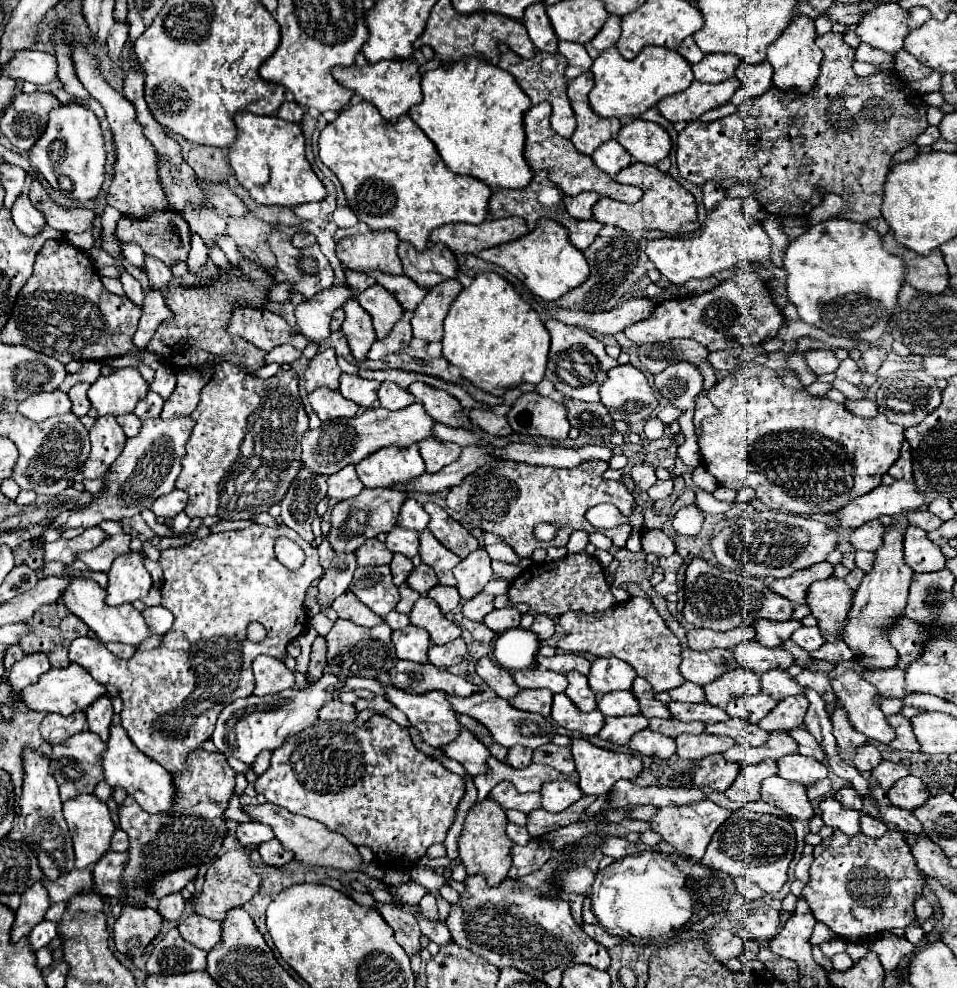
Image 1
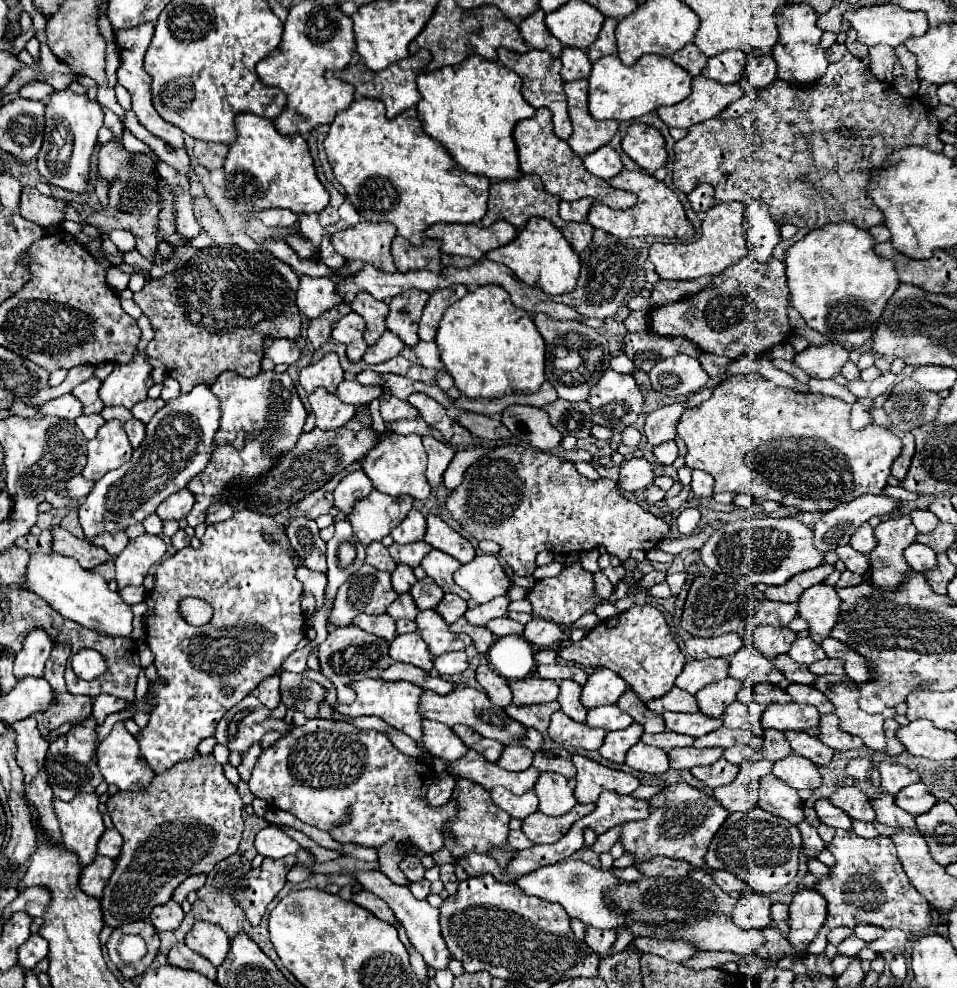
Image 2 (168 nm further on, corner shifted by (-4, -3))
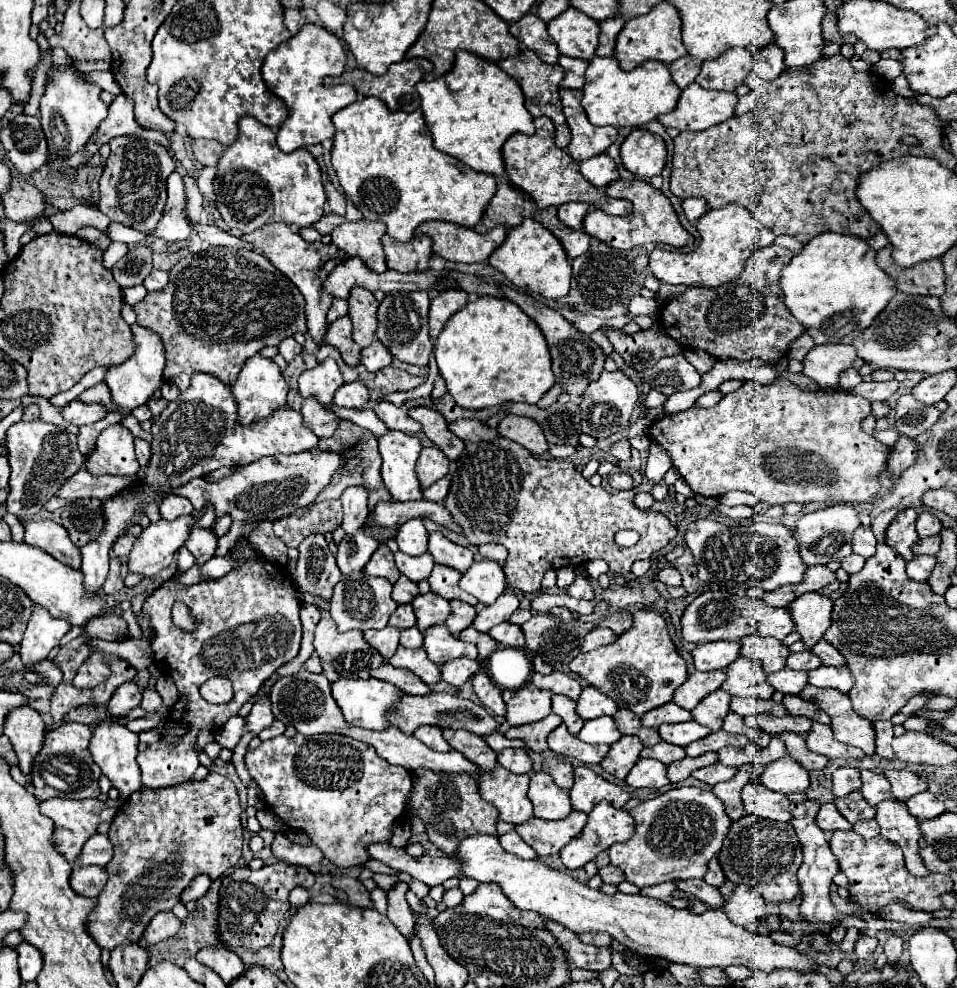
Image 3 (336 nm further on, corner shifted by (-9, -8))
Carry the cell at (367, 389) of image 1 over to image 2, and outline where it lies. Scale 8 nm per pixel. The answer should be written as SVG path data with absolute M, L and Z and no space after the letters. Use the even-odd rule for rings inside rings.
M344 379L340 385L338 385L338 391L336 395L344 401L344 403L350 403L350 405L370 405L370 401L378 399L382 395L382 387L380 385L360 385L356 379Z

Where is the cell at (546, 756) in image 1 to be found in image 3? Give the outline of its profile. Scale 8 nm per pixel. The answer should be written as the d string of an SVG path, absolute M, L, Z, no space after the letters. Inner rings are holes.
M547 756L543 760L543 772L551 774L555 784L559 784L559 788L571 790L571 786L573 786L573 766L565 758L561 758L561 756Z

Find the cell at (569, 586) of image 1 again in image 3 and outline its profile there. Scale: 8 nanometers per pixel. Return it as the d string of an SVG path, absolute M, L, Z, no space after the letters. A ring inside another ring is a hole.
M577 576L575 582L567 588L567 594L573 598L583 598L583 600L593 600L593 586L589 582L589 576Z

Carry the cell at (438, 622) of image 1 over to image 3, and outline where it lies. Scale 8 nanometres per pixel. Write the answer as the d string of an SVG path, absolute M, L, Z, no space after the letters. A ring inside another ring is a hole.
M445 624L429 628L425 632L425 644L423 650L427 652L429 660L435 662L437 666L453 660L453 658L477 658L477 648L475 644L467 644L463 640L459 640L457 636L453 636Z

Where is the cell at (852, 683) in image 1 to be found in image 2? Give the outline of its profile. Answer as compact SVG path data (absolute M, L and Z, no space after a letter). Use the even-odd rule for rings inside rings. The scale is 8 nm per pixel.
M822 675L814 683L836 707L836 715L840 717L842 731L850 735L858 735L866 747L874 751L886 749L886 735L882 729L884 717L870 715L860 709L860 685L852 681L848 675Z

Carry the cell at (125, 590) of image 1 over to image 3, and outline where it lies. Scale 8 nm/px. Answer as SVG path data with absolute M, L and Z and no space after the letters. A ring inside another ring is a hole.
M193 512L179 516L173 522L157 520L149 522L147 528L139 534L129 554L129 570L145 578L151 578L165 570L173 560L175 552L185 546L193 524L201 518L203 512Z

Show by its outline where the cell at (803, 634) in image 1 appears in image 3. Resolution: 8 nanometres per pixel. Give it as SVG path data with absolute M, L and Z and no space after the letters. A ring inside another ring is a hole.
M805 650L801 654L789 654L785 666L791 668L791 670L805 670L805 672L809 672L809 670L819 668L821 666L821 660L813 652Z

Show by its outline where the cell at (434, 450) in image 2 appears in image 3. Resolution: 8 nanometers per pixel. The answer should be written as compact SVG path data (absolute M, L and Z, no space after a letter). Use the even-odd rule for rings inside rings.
M435 446L423 448L421 450L421 456L417 460L415 472L417 472L417 478L419 478L421 488L427 488L433 482L437 482L437 480L441 480L443 476L449 474L449 460Z

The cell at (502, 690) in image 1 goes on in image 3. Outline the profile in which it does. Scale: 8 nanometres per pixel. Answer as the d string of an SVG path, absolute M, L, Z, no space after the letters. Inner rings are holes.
M477 672L473 676L473 692L485 708L489 708L497 716L503 716L505 704L501 698L501 690L491 682L491 678L485 672Z

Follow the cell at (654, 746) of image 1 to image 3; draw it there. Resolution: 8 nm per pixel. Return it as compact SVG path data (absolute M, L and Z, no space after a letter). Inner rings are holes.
M641 758L627 774L625 782L631 788L663 788L669 784L665 774L667 774L665 764L659 764L659 760L643 760Z

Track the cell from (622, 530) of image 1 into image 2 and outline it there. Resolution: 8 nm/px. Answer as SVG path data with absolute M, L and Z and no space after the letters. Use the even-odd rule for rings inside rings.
M518 445L494 447L486 459L474 463L474 467L466 471L464 483L450 493L446 509L464 527L464 531L476 537L478 541L490 539L498 543L500 557L506 559L506 563L514 569L516 575L532 575L534 559L540 551L566 555L582 553L604 545L610 555L616 555L620 561L626 561L632 549L648 551L656 547L658 541L664 539L670 531L670 527L660 517L654 517L638 503L626 499L616 481L592 481L580 475L572 461L562 461L560 457L554 457L550 453Z

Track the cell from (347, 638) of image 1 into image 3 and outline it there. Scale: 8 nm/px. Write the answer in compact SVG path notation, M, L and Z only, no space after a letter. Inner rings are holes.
M329 612L321 614L323 618L319 620L317 628L315 628L315 640L313 646L323 662L323 674L329 680L339 680L339 678L361 678L367 680L371 668L377 668L379 664L383 664L383 658L379 656L379 652L375 652L375 648L371 648L363 634L359 630L349 630L349 632L337 632L337 624L333 622Z

